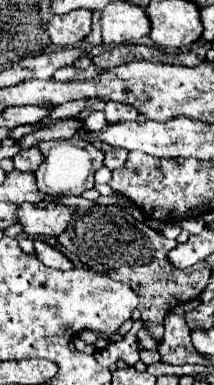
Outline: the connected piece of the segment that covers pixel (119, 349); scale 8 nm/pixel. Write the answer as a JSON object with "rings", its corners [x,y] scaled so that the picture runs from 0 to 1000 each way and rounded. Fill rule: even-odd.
{"rings":[[[626,834],[612,857],[584,870],[575,886],[509,891],[481,912],[444,912],[435,927],[481,953],[519,953],[547,938],[584,938],[598,951],[621,951],[650,938],[650,901],[640,901],[640,865],[668,852],[668,836]]]}

